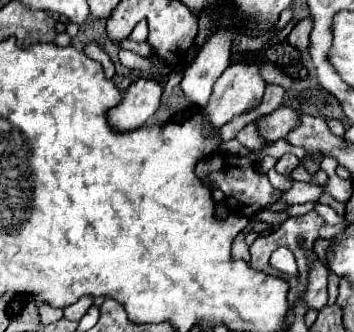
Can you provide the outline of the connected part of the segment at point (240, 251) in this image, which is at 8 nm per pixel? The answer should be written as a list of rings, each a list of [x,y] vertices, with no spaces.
[[[243,232],[233,242],[233,258],[239,258],[239,260],[249,262],[249,246],[245,244],[245,234]]]

